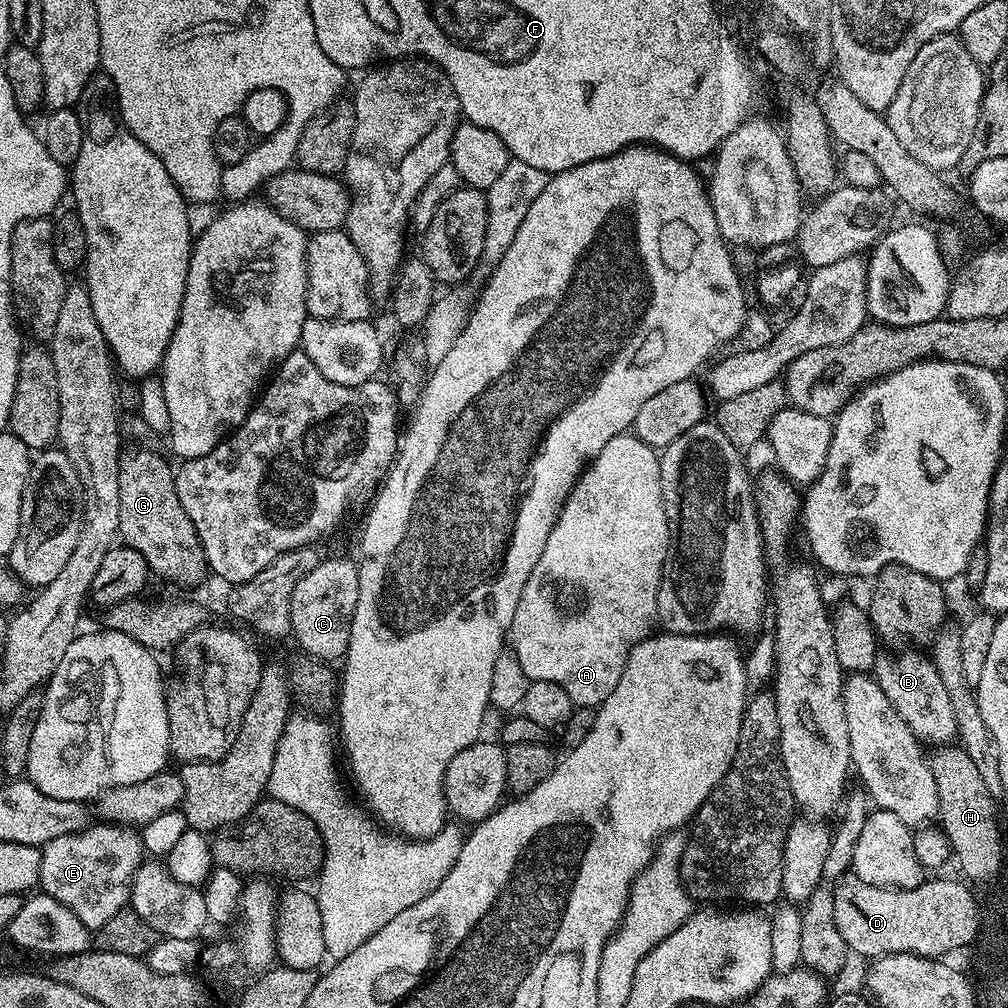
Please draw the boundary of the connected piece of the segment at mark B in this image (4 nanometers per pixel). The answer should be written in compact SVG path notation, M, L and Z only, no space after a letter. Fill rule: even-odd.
M881 651L876 657L874 679L882 694L890 698L890 706L898 710L902 722L906 722L921 741L930 740L933 745L940 746L955 737L954 706L950 706L950 694L946 694L946 686L942 678L938 678L938 670L925 653L923 656L920 652Z

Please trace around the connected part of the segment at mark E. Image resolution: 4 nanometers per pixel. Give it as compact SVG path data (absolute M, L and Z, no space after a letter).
M97 823L97 828L85 832L69 830L65 836L54 836L48 845L40 848L40 883L43 895L53 896L62 906L66 906L83 922L89 930L101 928L114 914L118 914L129 903L132 882L145 855L141 837L131 827L119 823Z

